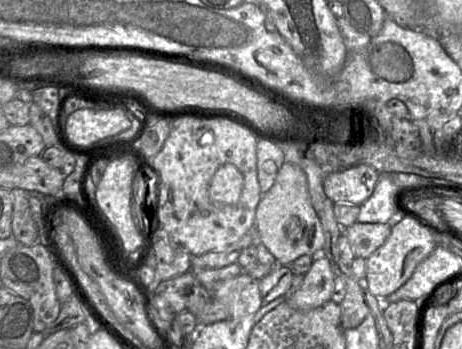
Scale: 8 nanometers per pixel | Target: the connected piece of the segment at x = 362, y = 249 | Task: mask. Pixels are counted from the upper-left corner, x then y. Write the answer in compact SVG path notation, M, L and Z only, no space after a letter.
M355 222L342 228L356 258L367 259L389 237L391 224Z

